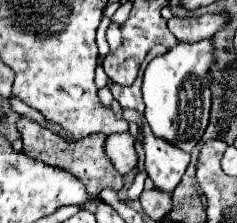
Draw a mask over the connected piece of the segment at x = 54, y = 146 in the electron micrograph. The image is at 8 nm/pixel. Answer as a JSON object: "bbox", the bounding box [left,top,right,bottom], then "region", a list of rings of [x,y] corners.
{"bbox":[18,118,124,196],"region":[[[20,118],[18,120],[18,132],[20,132],[20,138],[24,142],[24,152],[28,152],[32,158],[44,162],[44,164],[52,164],[52,166],[60,166],[60,168],[68,168],[72,174],[80,176],[80,180],[84,180],[86,188],[90,194],[98,196],[102,188],[110,186],[114,190],[120,190],[124,184],[122,184],[122,176],[116,172],[116,168],[112,168],[112,162],[108,160],[108,156],[104,154],[104,136],[102,134],[92,134],[92,136],[86,136],[78,142],[66,142],[62,140],[58,134],[50,132],[48,128],[42,128],[38,122],[34,120],[28,120],[28,118]]]}

